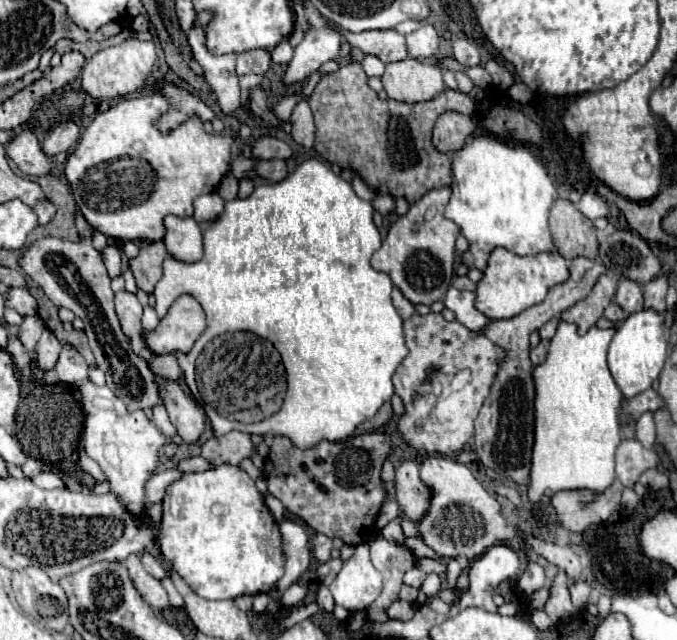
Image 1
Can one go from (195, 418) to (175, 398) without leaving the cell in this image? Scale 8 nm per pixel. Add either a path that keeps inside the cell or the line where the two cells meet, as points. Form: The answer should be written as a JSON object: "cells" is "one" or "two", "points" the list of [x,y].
{"cells":"one","points":[[187,406]]}

